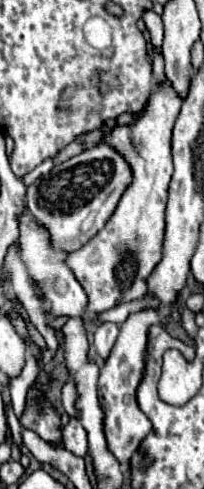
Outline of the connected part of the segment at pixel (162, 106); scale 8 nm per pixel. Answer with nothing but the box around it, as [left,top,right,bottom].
[66,83,184,313]

